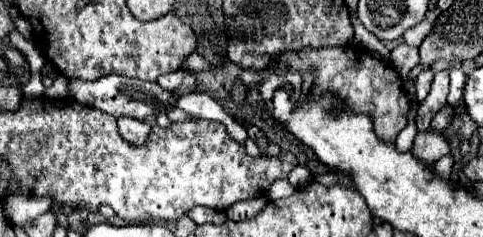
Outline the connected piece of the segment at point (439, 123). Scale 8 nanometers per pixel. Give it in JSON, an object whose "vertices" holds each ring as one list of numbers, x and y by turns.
{"vertices":[[446,104,446,106,432,118,432,130,436,130,436,132,444,130,444,128,452,122,452,114,454,114,454,110]]}

